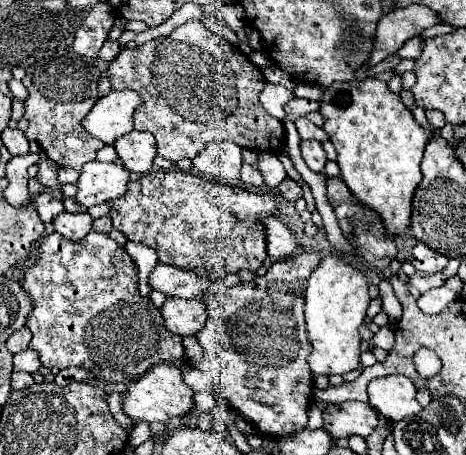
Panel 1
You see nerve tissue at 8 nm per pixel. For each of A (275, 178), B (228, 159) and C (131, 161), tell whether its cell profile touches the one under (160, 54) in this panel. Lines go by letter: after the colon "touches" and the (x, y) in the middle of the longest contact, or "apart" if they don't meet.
A: touches (267, 151)
B: touches (217, 140)
C: touches (153, 136)

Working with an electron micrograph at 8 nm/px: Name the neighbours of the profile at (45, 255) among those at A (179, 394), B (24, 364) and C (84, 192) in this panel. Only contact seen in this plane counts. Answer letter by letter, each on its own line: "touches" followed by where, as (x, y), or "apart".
A: touches (147, 371)
B: touches (37, 355)
C: apart

